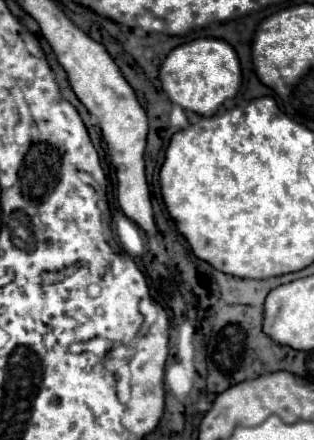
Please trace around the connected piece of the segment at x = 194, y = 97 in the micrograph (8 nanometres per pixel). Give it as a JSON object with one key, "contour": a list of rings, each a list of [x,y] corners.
{"contour":[[[195,38],[173,48],[159,70],[159,80],[171,102],[199,116],[213,116],[217,108],[239,92],[241,66],[231,44],[219,38]]]}

